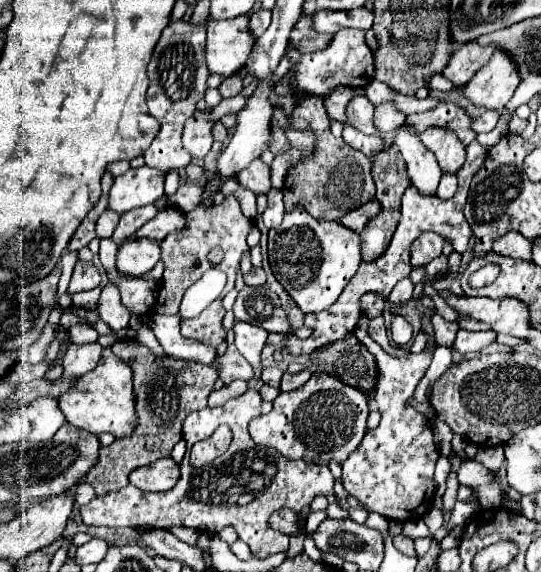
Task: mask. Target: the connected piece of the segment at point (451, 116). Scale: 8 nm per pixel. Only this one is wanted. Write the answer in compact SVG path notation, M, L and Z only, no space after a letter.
M440 103L430 111L408 115L404 121L404 127L410 127L418 135L430 127L444 127L444 129L448 127L468 147L476 139L476 133L470 129L470 121L472 119L454 103Z

